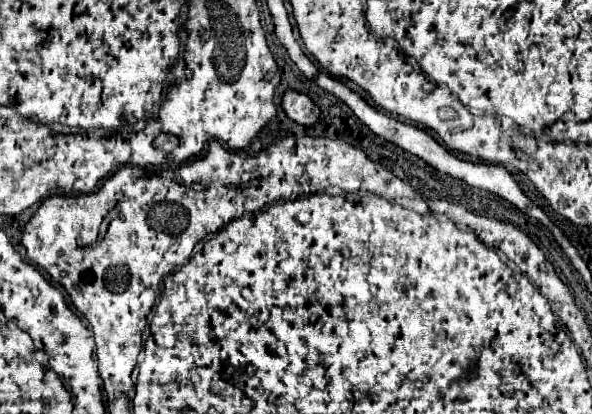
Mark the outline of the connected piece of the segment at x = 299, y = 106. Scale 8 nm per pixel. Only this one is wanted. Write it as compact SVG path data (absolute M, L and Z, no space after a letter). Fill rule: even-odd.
M285 92L283 110L293 122L301 126L313 126L321 120L321 110L313 104L309 96L299 92Z

